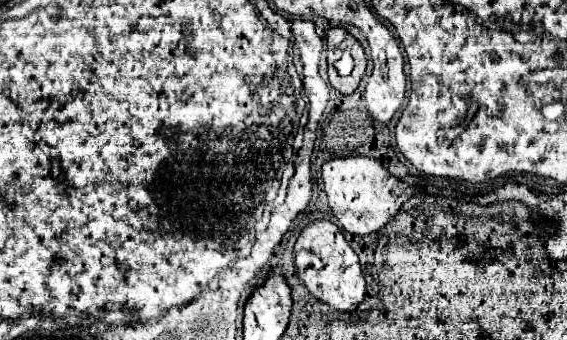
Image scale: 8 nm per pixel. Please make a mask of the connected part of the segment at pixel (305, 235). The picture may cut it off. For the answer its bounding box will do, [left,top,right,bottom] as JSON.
[295,220,365,310]

